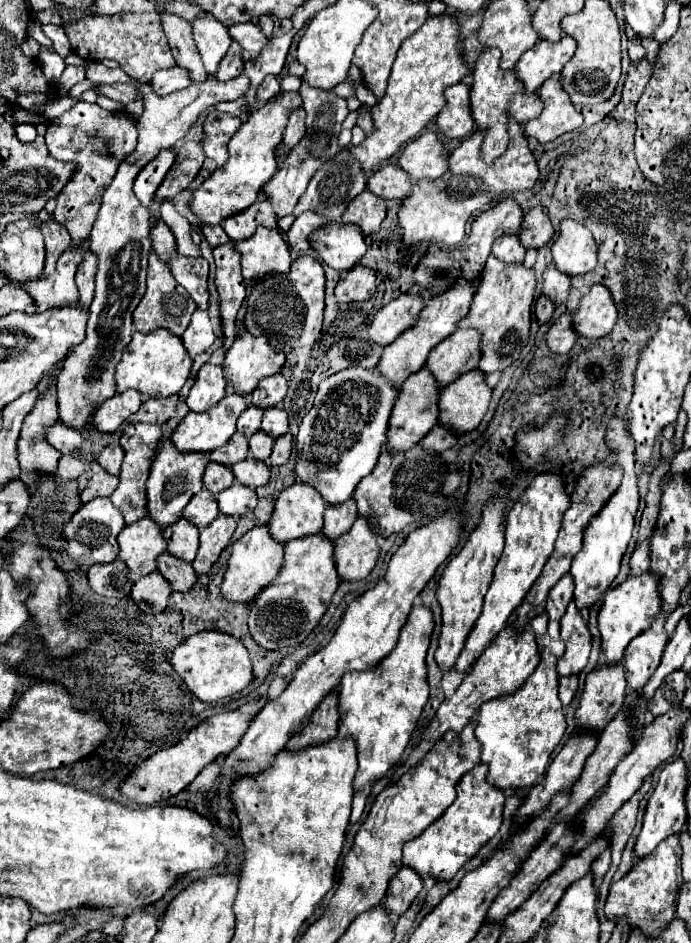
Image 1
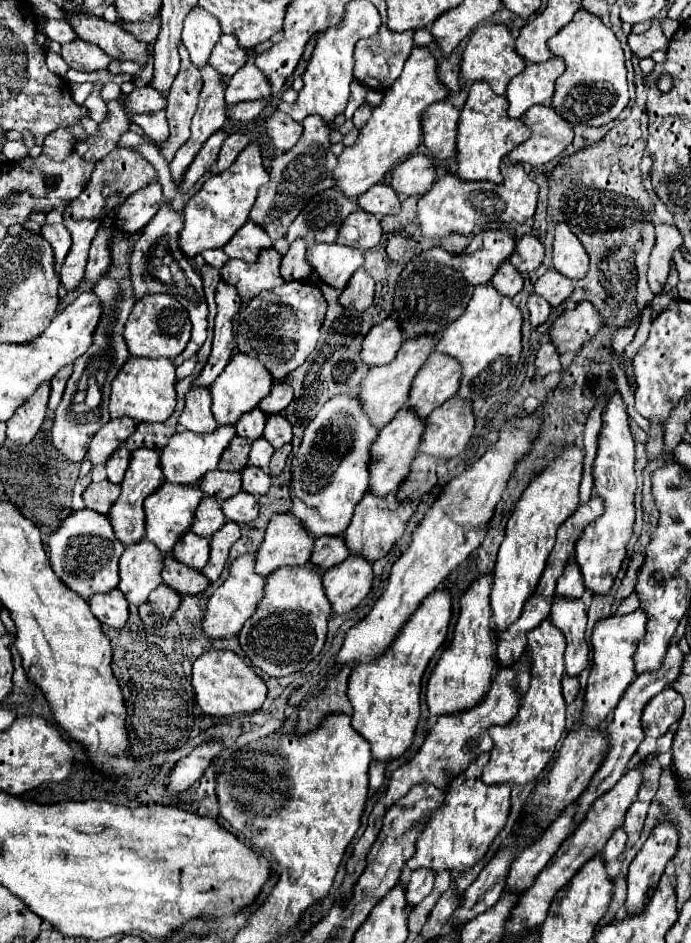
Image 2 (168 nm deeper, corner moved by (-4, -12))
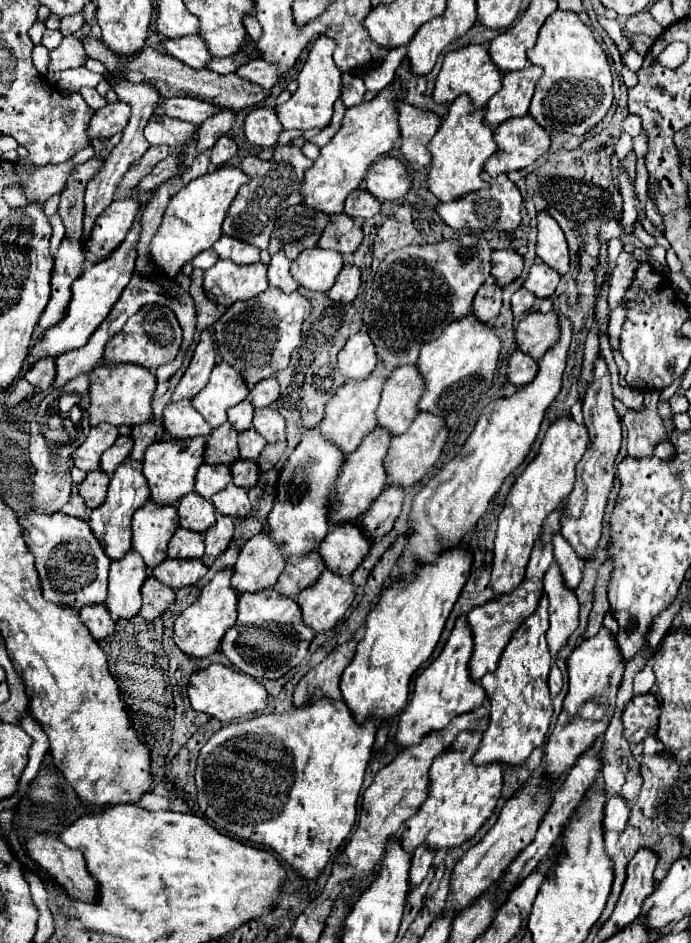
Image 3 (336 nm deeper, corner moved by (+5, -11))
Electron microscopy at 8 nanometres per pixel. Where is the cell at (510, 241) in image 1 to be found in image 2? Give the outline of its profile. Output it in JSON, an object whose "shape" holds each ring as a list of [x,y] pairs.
{"shape":[[[504,261],[500,265],[500,269],[496,271],[496,275],[490,281],[494,285],[494,289],[498,289],[498,293],[502,293],[504,297],[516,297],[522,291],[522,277],[520,273],[508,263]]]}

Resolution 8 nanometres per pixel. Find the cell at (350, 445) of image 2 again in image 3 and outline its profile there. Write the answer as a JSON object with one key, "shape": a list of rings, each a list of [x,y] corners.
{"shape":[[[307,428],[303,432],[297,448],[291,452],[285,468],[279,474],[275,506],[267,516],[273,540],[285,544],[283,548],[285,556],[293,554],[303,556],[311,550],[317,550],[323,538],[327,536],[331,528],[329,496],[333,494],[343,464],[345,454],[331,440],[325,440],[319,428]]]}

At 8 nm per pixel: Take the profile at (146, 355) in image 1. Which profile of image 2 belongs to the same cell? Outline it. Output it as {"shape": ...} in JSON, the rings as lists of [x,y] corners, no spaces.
{"shape":[[[130,357],[116,379],[112,381],[110,391],[110,419],[130,417],[138,423],[156,423],[166,421],[176,407],[176,367],[168,359],[138,359]]]}

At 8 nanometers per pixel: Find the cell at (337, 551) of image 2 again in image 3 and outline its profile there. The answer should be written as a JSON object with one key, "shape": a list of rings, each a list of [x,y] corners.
{"shape":[[[317,550],[309,552],[307,556],[289,556],[287,566],[275,584],[275,590],[285,596],[295,596],[309,584],[315,584],[323,570],[325,562]]]}

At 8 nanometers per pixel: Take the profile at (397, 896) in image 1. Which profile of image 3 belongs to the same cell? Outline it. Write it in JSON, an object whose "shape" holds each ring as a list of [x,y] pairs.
{"shape":[[[417,848],[413,852],[413,858],[411,858],[411,870],[409,870],[409,884],[411,888],[419,886],[425,876],[429,874],[429,868],[431,868],[431,860],[433,860],[433,852],[423,852],[423,848]]]}

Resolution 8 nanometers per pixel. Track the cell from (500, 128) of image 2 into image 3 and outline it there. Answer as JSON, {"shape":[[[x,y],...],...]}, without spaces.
{"shape":[[[463,94],[457,100],[453,100],[445,120],[439,126],[439,132],[429,142],[433,160],[427,184],[439,202],[451,202],[459,196],[465,196],[467,192],[489,188],[489,184],[481,180],[481,172],[487,158],[495,154],[497,142],[493,138],[493,128],[483,124],[483,120],[485,120],[485,108],[475,108],[471,104],[471,98]]]}

